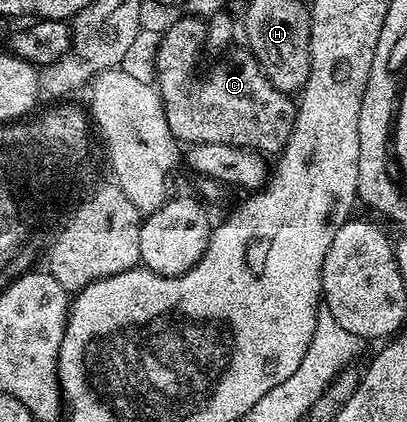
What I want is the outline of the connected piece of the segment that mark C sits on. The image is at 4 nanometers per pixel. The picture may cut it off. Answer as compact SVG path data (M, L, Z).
M180 16L176 23L160 35L154 86L164 103L166 124L170 132L180 144L230 144L247 150L259 150L265 156L279 155L294 128L297 103L293 95L282 93L274 88L274 84L270 84L270 80L266 80L258 60L247 48L236 50L229 58L214 63L204 79L196 78L196 61L200 58L200 50L205 49L205 27L206 22L202 17Z

